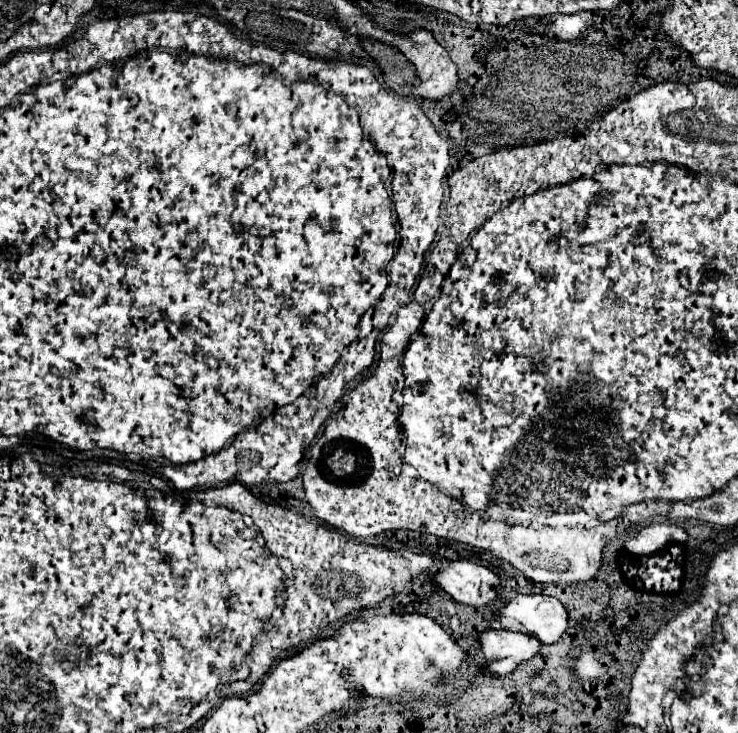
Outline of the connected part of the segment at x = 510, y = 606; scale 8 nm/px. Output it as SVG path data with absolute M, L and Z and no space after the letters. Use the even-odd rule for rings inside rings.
M515 595L501 609L499 615L493 621L489 621L493 629L509 629L525 635L535 635L541 643L557 643L569 629L569 613L565 611L565 605L559 599L547 597L547 595Z

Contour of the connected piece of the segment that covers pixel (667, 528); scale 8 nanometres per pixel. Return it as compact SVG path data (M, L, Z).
M649 525L639 531L637 537L625 543L625 549L633 555L657 555L657 551L673 545L685 543L689 535L677 525Z

